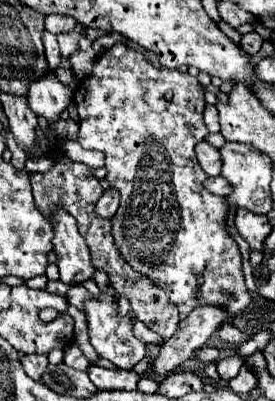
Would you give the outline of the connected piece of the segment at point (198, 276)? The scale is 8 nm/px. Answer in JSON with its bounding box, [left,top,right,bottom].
[75,42,251,320]

